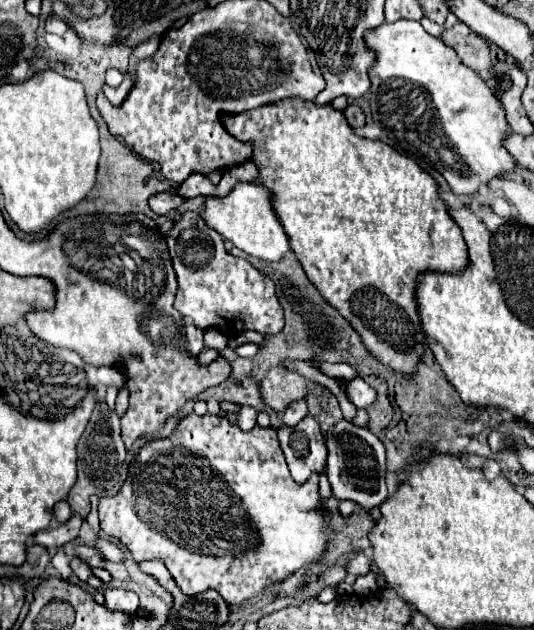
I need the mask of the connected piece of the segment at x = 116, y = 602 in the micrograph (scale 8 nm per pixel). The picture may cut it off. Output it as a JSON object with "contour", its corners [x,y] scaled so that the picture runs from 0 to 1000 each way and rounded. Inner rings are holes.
{"contour":[[[204,933],[197,937],[197,962],[249,975],[260,965],[260,946],[238,933]]]}

